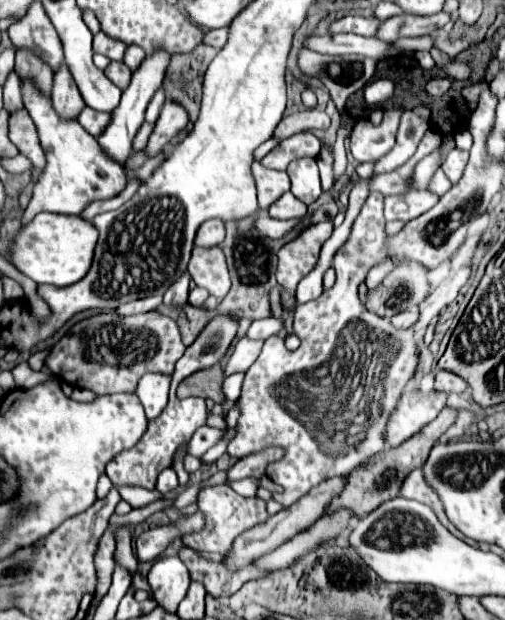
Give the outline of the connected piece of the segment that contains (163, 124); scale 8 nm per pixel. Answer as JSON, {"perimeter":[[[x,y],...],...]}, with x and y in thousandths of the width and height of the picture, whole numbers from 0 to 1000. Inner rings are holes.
{"perimeter":[[[327,163],[319,185],[311,192],[311,205],[303,208],[291,234],[291,247],[307,253],[323,244],[323,237],[374,198],[374,182],[366,182],[362,169],[350,169],[350,163]]]}

